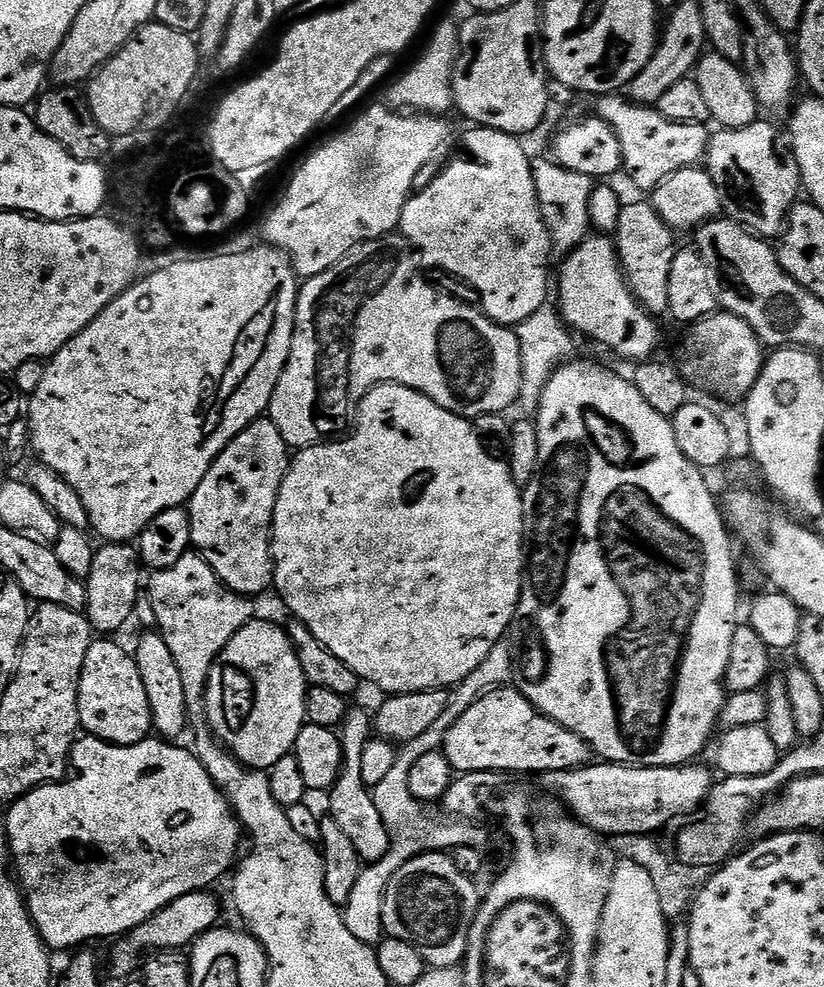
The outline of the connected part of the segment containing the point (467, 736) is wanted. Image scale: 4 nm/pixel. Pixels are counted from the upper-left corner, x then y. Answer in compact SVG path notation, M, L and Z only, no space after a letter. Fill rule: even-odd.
M505 686L478 698L444 739L442 749L450 766L460 774L485 774L484 772L569 772L572 768L583 768L590 760L590 746L569 728L563 728L548 716L542 716L536 707L514 686Z

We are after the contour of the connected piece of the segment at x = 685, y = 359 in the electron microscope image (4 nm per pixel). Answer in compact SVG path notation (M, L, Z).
M717 310L696 323L687 325L684 341L680 344L678 367L689 385L705 388L724 400L743 401L758 382L766 359L765 345L742 318L732 312Z

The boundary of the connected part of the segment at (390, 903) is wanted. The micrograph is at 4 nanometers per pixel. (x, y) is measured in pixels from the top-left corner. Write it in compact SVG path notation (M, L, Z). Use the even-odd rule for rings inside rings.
M423 852L406 862L394 874L390 886L384 895L382 918L385 933L393 940L410 942L418 954L422 954L425 965L429 969L455 968L464 959L464 951L468 945L470 926L474 922L476 912L480 908L482 892L476 889L477 881L458 870L455 859L442 852Z

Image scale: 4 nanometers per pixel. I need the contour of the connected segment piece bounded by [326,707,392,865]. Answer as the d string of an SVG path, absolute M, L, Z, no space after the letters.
M353 707L344 715L344 722L338 729L340 737L340 776L336 785L327 793L330 818L338 822L338 830L350 838L354 850L360 855L365 865L376 864L388 853L392 845L386 826L382 822L382 814L378 814L378 806L374 806L374 798L369 785L362 782L362 750L366 750L368 741L374 736L374 720L362 709Z

